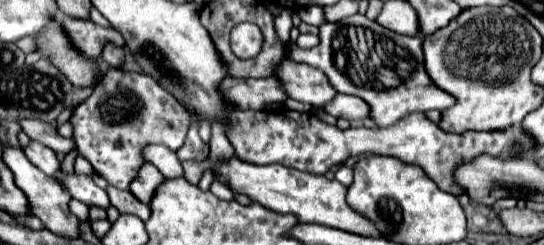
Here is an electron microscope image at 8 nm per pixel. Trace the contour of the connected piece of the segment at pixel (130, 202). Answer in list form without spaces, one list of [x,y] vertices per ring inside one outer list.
[[[107,186],[107,194],[111,198],[111,204],[119,210],[119,212],[129,212],[139,216],[141,220],[149,218],[149,206],[141,204],[129,190],[117,190],[115,186]]]

